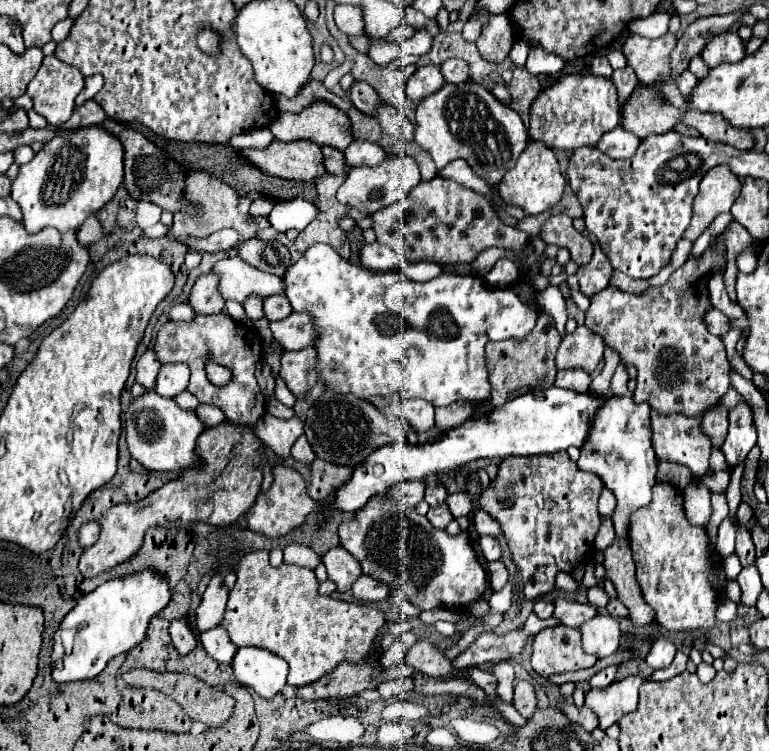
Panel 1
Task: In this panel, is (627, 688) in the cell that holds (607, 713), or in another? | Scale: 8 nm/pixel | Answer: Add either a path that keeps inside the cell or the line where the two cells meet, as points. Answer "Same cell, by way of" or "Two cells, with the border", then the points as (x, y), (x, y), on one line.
Same cell, by way of (611, 697)

